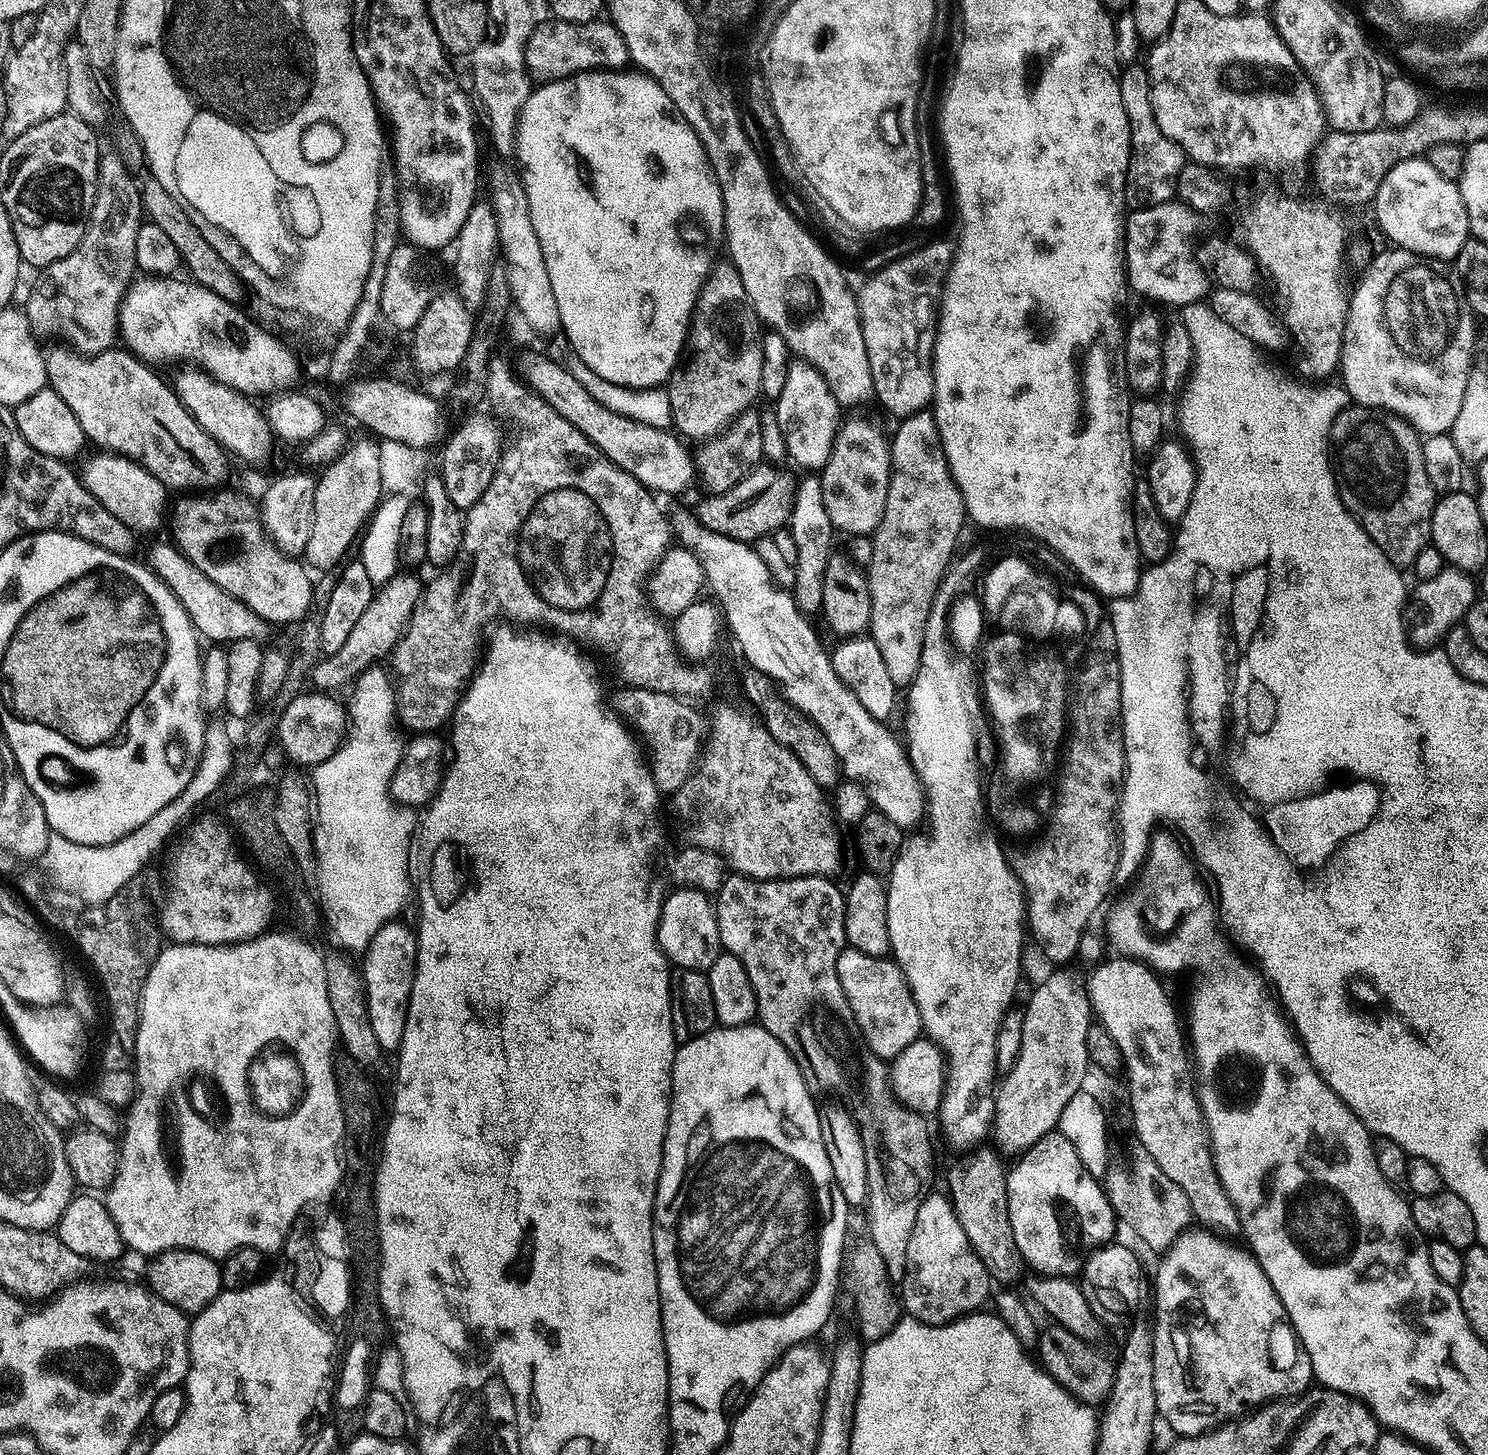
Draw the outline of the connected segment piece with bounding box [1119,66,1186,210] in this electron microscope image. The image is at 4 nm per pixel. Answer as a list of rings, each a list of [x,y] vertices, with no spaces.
[[[1128,66],[1119,73],[1122,106],[1126,110],[1126,118],[1130,126],[1130,166],[1126,174],[1124,202],[1129,209],[1152,208],[1155,204],[1169,203],[1177,195],[1176,179],[1185,166],[1186,157],[1174,142],[1170,142],[1158,130],[1158,122],[1152,109],[1152,91],[1148,85],[1148,73],[1143,67]]]

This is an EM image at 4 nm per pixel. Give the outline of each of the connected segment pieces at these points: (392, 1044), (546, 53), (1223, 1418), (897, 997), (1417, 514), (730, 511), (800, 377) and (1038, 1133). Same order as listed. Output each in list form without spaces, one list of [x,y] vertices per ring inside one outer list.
[[[385,925],[375,935],[371,947],[366,950],[366,955],[363,957],[364,970],[362,966],[364,997],[368,1007],[370,1027],[374,1030],[374,1038],[378,1038],[378,1046],[388,1054],[395,1053],[402,1042],[416,973],[416,933],[411,927],[397,926]]]
[[[597,18],[588,24],[552,22],[549,28],[537,27],[529,38],[525,64],[533,81],[547,82],[561,80],[579,72],[624,70],[629,67],[630,59],[626,42],[615,24],[607,19]]]
[[[1186,1230],[1179,1237],[1167,1253],[1163,1255],[1160,1265],[1156,1268],[1156,1318],[1152,1327],[1153,1338],[1153,1362],[1154,1362],[1154,1390],[1156,1391],[1156,1402],[1159,1419],[1169,1424],[1177,1433],[1177,1437],[1201,1436],[1204,1432],[1211,1432],[1213,1428],[1221,1424],[1235,1422],[1245,1415],[1249,1410],[1255,1410],[1265,1404],[1283,1401],[1285,1398],[1295,1398],[1308,1391],[1313,1383],[1314,1377],[1310,1358],[1300,1347],[1300,1341],[1296,1338],[1296,1332],[1288,1321],[1286,1310],[1278,1298],[1278,1294],[1270,1286],[1266,1274],[1258,1266],[1258,1262],[1251,1256],[1240,1255],[1231,1252],[1222,1243],[1218,1242],[1209,1231]]]
[[[845,947],[844,953],[838,958],[838,982],[842,982],[846,1002],[850,1002],[850,1010],[862,1030],[864,1041],[881,1060],[895,1060],[898,1054],[902,1054],[902,1050],[906,1050],[906,1046],[910,1046],[910,1042],[921,1039],[918,1006],[895,960],[862,954]]]
[[[1344,406],[1330,426],[1330,430],[1328,431],[1328,446],[1330,449],[1332,476],[1336,480],[1336,493],[1340,496],[1340,501],[1344,504],[1344,508],[1360,523],[1362,530],[1366,530],[1368,537],[1379,546],[1382,554],[1386,554],[1386,558],[1390,558],[1392,564],[1397,566],[1412,565],[1414,558],[1418,558],[1420,551],[1429,547],[1432,539],[1432,515],[1434,514],[1434,506],[1438,499],[1438,493],[1434,490],[1434,486],[1430,486],[1430,478],[1426,478],[1426,466],[1422,462],[1422,440],[1416,429],[1407,420],[1404,420],[1400,416],[1395,416],[1393,412],[1385,412],[1382,408]]]
[[[774,466],[756,468],[730,490],[719,494],[705,495],[705,500],[694,515],[705,532],[722,534],[726,538],[755,542],[763,536],[771,536],[783,529],[791,518],[793,485]]]
[[[793,359],[786,370],[786,383],[782,385],[782,394],[778,394],[774,402],[774,409],[785,439],[787,459],[808,468],[804,470],[823,469],[832,453],[836,431],[842,423],[842,406],[834,398],[824,375],[807,360]]]
[[[1056,970],[1033,992],[1028,1004],[1025,1003],[1022,1024],[1022,1045],[1015,1066],[1005,1076],[1001,1086],[997,1087],[994,1099],[995,1114],[993,1116],[992,1139],[1001,1153],[1016,1152],[1023,1154],[1038,1139],[1055,1131],[1059,1127],[1062,1111],[1074,1094],[1082,1091],[1084,1076],[1089,1065],[1086,1036],[1092,1025],[1091,1004],[1088,1000],[1085,983]]]

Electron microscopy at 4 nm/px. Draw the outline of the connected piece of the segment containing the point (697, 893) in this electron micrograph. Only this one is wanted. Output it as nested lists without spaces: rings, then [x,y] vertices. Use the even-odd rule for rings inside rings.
[[[680,886],[677,892],[676,889],[669,891],[664,898],[664,903],[660,905],[658,942],[660,949],[664,952],[664,957],[668,959],[669,965],[675,966],[677,969],[704,972],[710,966],[714,966],[716,959],[722,955],[722,945],[713,897],[709,893],[691,886]]]

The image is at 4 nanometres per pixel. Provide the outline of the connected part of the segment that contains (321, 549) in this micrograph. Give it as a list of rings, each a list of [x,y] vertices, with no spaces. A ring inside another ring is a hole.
[[[354,439],[347,445],[332,464],[328,465],[319,473],[316,490],[314,492],[314,526],[310,530],[310,542],[306,542],[306,550],[302,553],[309,569],[332,570],[345,559],[348,551],[353,551],[362,529],[372,518],[372,511],[382,499],[382,481],[379,458],[379,443],[375,439]]]

